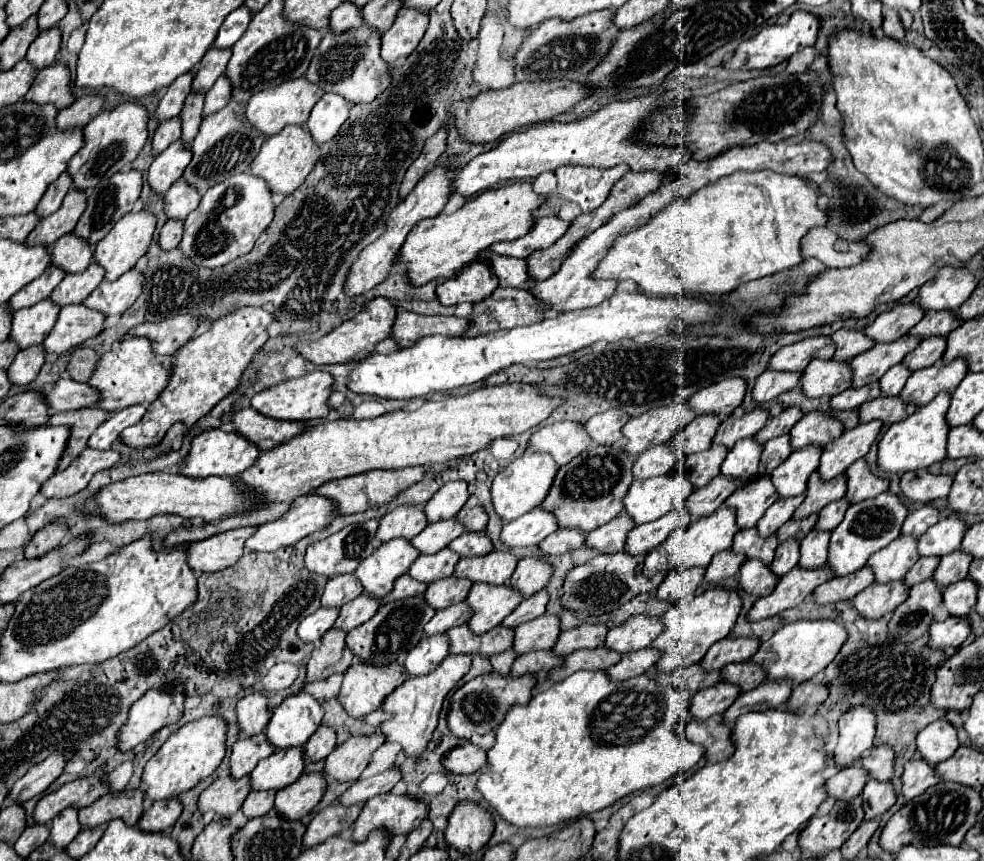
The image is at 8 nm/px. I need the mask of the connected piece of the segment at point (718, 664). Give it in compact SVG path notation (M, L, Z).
M727 637L709 647L701 665L705 669L723 669L729 663L747 661L755 655L761 641L755 637Z

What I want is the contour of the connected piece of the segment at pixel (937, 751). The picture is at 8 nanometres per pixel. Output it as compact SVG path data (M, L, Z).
M939 719L927 725L917 739L917 751L921 759L925 759L933 767L949 759L957 751L957 747L959 747L957 729L947 719Z

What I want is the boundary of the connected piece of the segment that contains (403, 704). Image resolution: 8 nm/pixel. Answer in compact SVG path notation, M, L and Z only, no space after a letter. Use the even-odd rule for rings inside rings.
M447 655L435 671L427 673L427 675L419 675L419 677L411 677L407 679L401 687L397 687L383 703L383 711L391 711L395 717L385 721L379 731L387 737L387 741L397 741L401 743L403 751L409 757L417 757L421 751L425 751L435 727L437 727L437 717L439 711L443 707L443 699L447 697L447 693L459 683L459 679L471 669L471 655Z

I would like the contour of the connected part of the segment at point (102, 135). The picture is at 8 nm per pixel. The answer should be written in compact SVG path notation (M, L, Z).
M125 101L111 111L101 111L89 125L85 125L85 147L75 153L69 161L69 173L73 177L73 185L81 191L95 187L101 179L109 179L127 167L147 143L149 113L137 101Z

